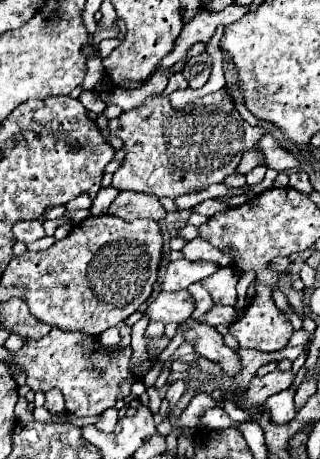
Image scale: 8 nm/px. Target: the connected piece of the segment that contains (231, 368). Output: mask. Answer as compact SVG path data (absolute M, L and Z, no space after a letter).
M190 323L190 327L186 329L186 341L192 341L196 345L196 351L208 361L222 365L222 371L228 377L234 377L242 371L240 355L224 345L224 337L214 327Z

